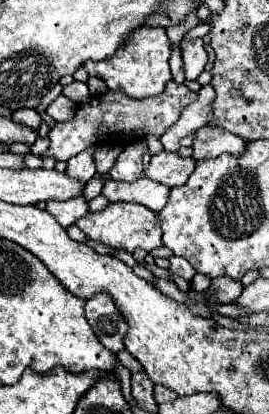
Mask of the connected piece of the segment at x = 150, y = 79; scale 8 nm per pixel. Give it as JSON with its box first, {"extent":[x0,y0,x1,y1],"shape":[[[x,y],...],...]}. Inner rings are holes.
{"extent":[83,26,173,98],"shape":[[[139,26],[117,48],[117,52],[113,56],[99,60],[99,62],[87,60],[83,66],[89,72],[89,76],[97,76],[97,78],[105,80],[105,84],[111,90],[125,92],[127,96],[133,96],[133,98],[151,98],[151,96],[161,94],[165,90],[165,84],[169,80],[173,80],[169,64],[167,64],[169,54],[171,54],[171,42],[163,28]]]}

